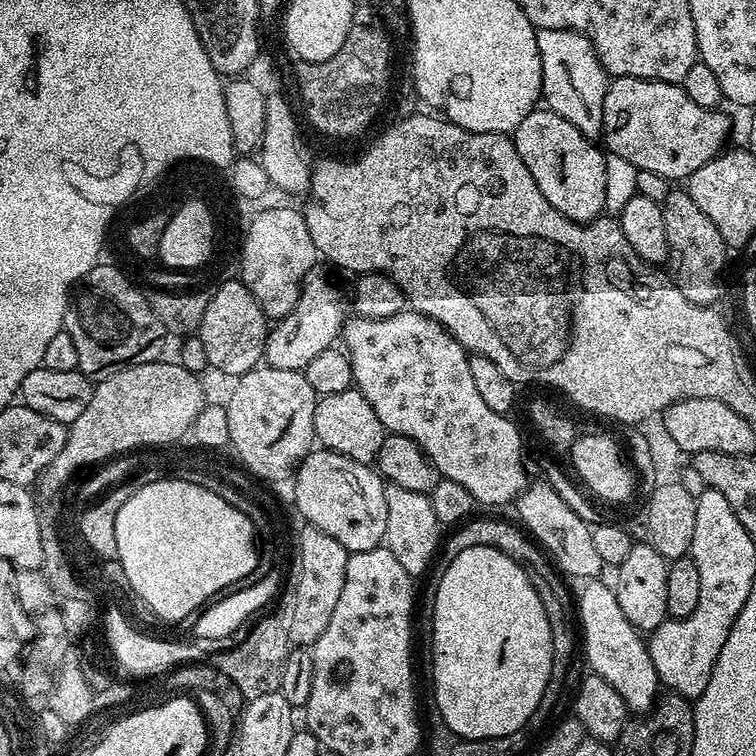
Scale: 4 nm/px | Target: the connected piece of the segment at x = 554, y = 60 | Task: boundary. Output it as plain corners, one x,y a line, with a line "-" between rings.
541,28
536,33
536,41
538,58
542,62
540,90
543,103
572,126
577,126
579,132
588,139
599,139
603,135
602,104
605,102
610,77
594,46
582,34
571,32
569,28

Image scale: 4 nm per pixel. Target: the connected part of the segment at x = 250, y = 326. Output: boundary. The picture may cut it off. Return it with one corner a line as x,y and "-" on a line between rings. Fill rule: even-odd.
239,278
221,283
216,289
216,293
213,291
209,295
198,335
206,349
208,368
217,368
224,376
239,378
263,361
270,320
264,315
254,294
250,294

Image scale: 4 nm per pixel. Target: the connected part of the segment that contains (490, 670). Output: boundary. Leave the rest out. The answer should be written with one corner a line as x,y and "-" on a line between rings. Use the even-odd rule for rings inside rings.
476,542
472,548
464,548
444,568
440,581
436,584
436,601
432,604
432,692
436,695
436,708
444,719
451,735
466,740
493,740
506,734
514,734
525,727
524,724
536,715
536,707
542,702
542,694
552,673
552,635
550,622
546,622
544,603
538,598
534,586
507,551
499,552
496,546

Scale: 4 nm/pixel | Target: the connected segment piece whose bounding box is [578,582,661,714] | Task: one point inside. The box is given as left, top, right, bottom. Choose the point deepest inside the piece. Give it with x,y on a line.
615,650

